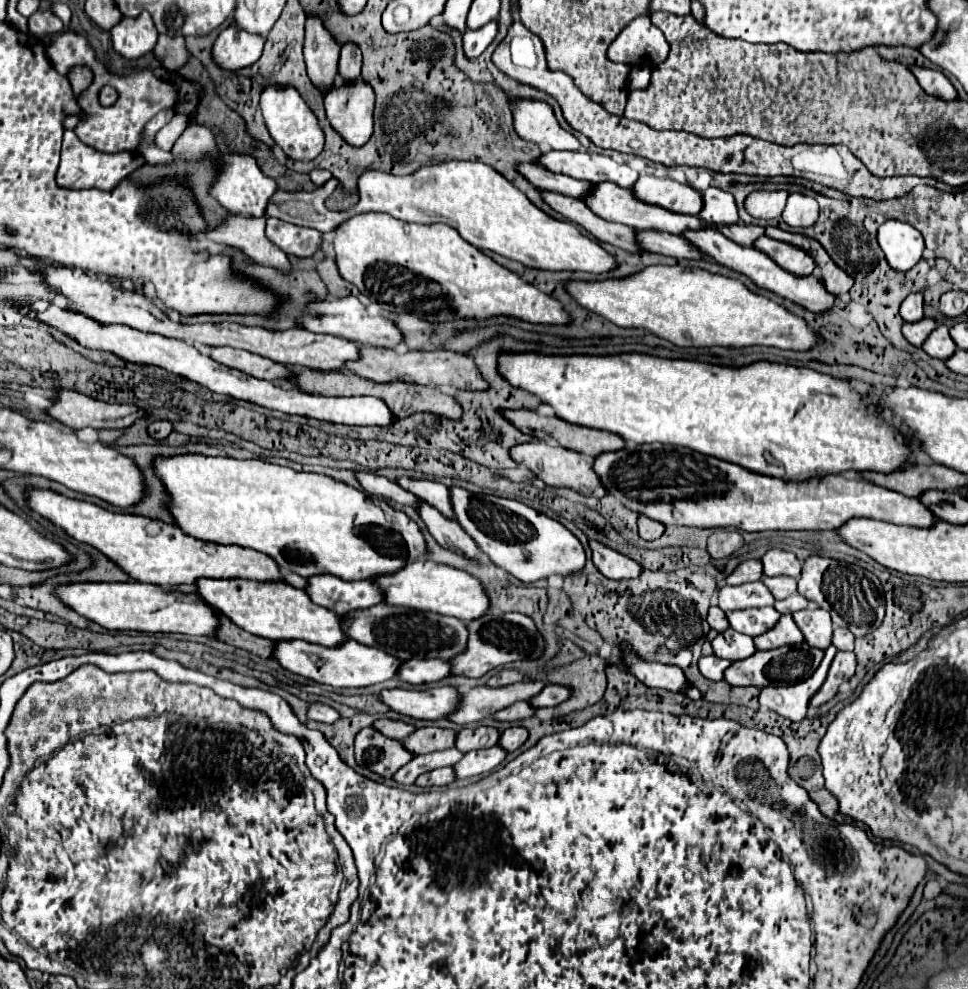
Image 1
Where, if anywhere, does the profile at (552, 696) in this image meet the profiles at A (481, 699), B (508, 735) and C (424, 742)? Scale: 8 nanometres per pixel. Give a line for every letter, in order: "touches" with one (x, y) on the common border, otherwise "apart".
A: touches (538, 693)
B: apart
C: apart

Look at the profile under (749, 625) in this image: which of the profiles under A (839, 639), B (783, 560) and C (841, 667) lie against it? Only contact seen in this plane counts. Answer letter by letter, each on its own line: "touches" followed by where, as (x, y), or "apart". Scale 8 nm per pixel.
A: apart
B: apart
C: apart

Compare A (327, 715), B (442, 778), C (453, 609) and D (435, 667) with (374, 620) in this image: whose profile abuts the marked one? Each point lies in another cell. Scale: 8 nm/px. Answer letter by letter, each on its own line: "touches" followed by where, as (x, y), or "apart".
A: apart
B: apart
C: touches (424, 610)
D: touches (425, 658)

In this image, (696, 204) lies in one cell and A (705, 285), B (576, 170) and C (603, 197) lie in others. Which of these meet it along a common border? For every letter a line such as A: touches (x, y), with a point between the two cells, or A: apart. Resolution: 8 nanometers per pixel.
A: apart
B: touches (636, 181)
C: touches (661, 206)

